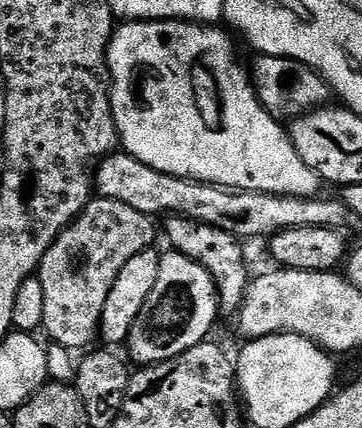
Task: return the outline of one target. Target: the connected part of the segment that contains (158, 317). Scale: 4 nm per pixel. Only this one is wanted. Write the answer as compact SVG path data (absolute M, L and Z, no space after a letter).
M174 250L164 251L157 266L157 282L149 290L149 298L145 298L145 306L141 306L141 314L137 314L137 322L133 322L127 335L126 355L135 366L163 364L204 343L218 316L221 309L215 280L197 262Z

